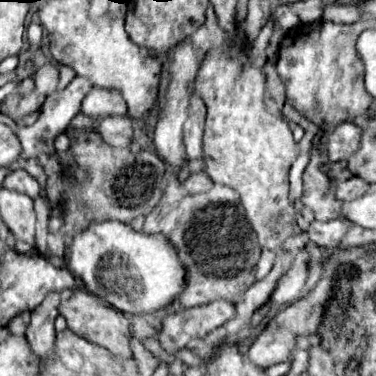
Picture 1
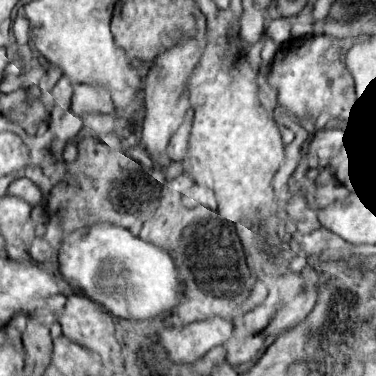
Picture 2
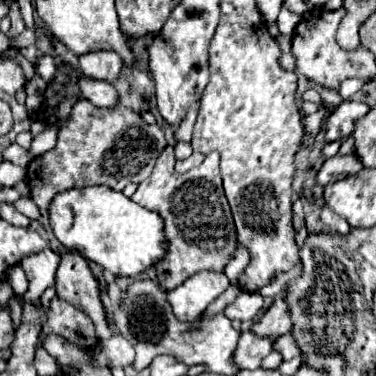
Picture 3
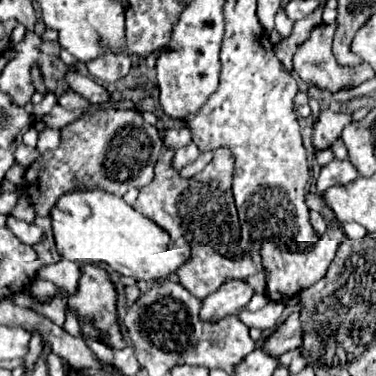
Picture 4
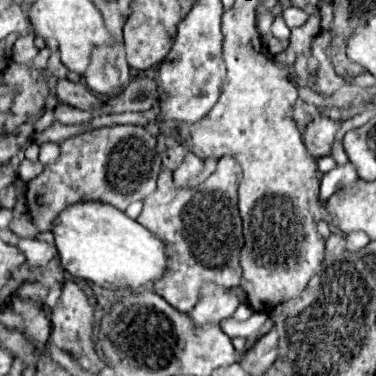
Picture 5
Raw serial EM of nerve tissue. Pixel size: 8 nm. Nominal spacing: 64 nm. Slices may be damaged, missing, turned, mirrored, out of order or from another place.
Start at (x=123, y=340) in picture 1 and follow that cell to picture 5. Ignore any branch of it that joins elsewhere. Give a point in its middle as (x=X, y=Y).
(x=72, y=317)

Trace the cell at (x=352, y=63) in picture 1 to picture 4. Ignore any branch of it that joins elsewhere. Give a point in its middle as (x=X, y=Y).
(x=314, y=62)

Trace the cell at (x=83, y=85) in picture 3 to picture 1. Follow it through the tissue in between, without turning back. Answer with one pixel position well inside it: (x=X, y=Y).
(x=117, y=133)

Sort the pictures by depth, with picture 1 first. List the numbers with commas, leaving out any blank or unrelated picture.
1, 2, 3, 4, 5

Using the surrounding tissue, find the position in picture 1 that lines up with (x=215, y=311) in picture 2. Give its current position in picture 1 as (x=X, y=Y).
(x=216, y=291)

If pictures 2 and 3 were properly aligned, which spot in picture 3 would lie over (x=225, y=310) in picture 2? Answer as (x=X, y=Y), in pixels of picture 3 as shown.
(x=218, y=267)

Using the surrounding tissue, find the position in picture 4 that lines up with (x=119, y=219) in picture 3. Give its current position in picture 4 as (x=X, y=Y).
(x=124, y=229)

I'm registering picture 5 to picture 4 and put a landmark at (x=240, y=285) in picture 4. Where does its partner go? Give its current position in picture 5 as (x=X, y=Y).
(x=222, y=297)

